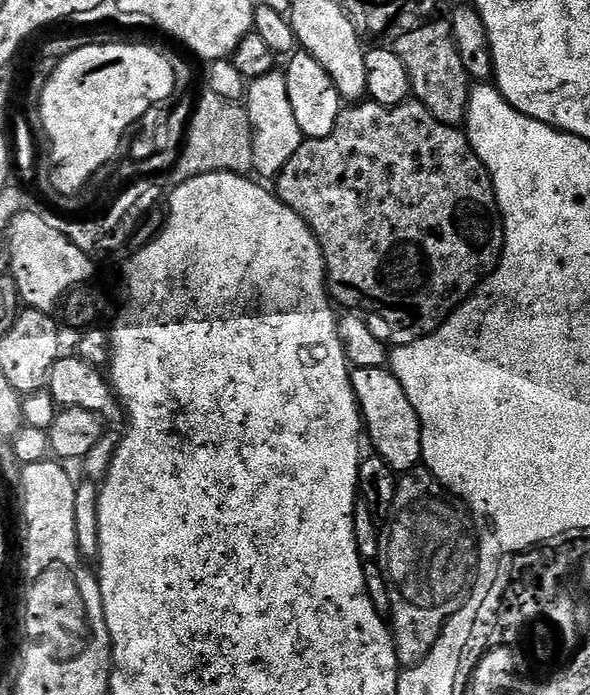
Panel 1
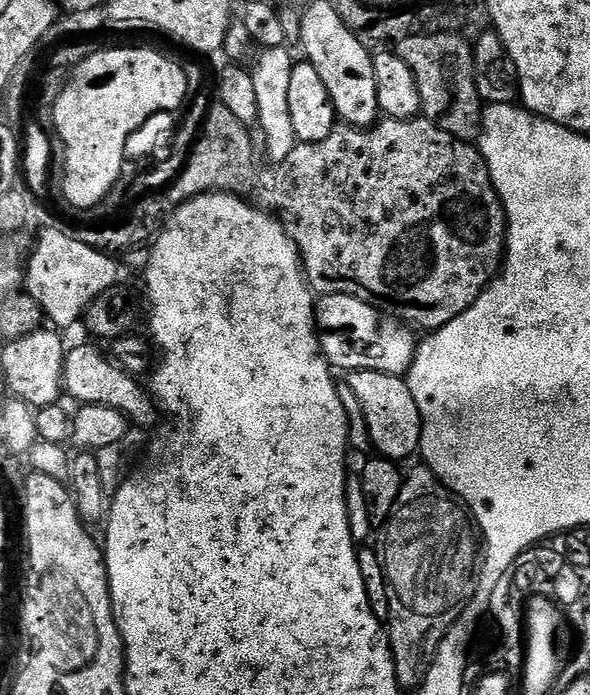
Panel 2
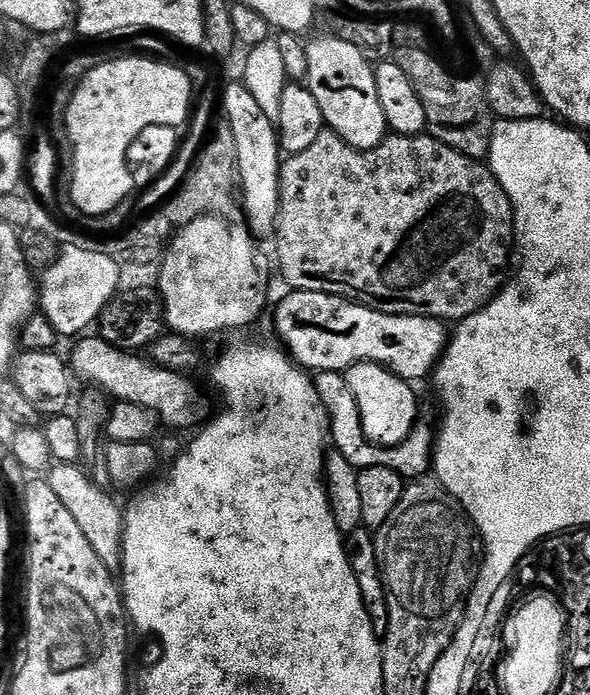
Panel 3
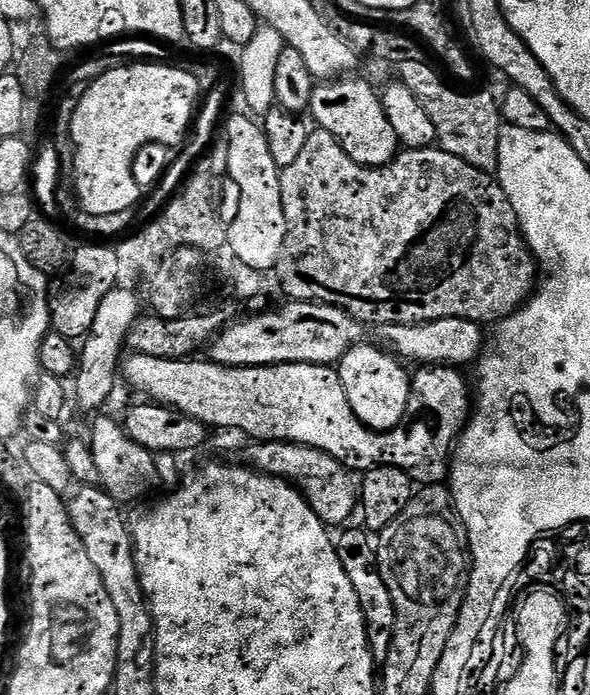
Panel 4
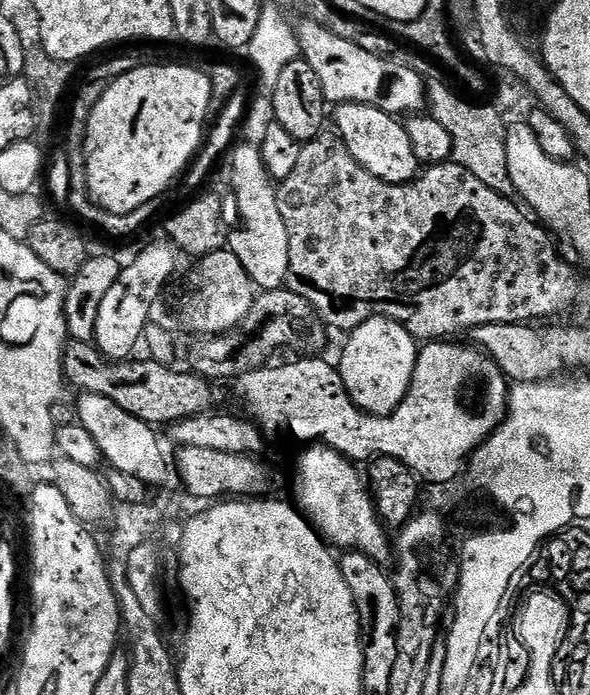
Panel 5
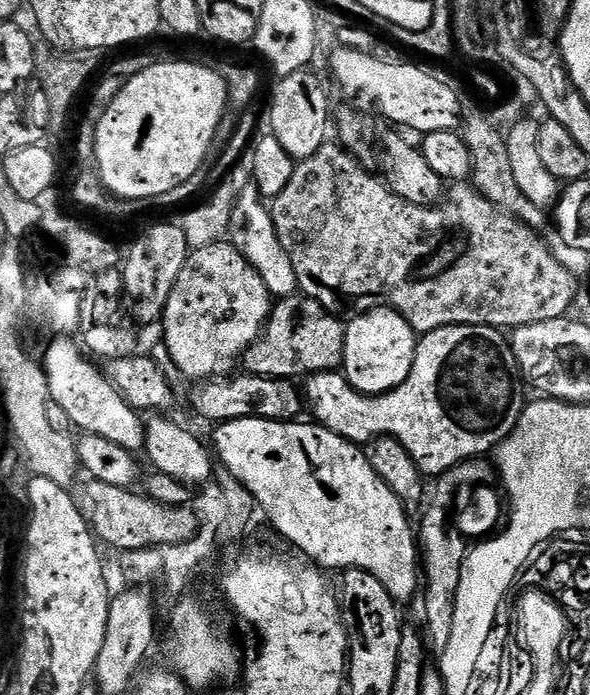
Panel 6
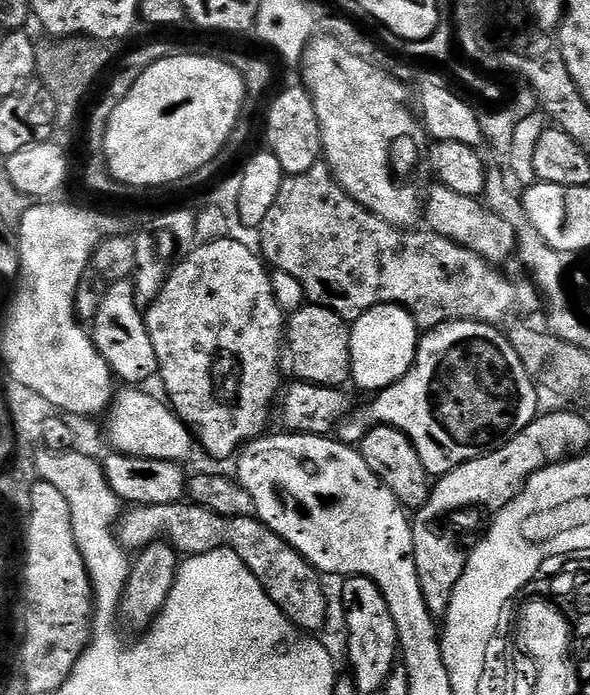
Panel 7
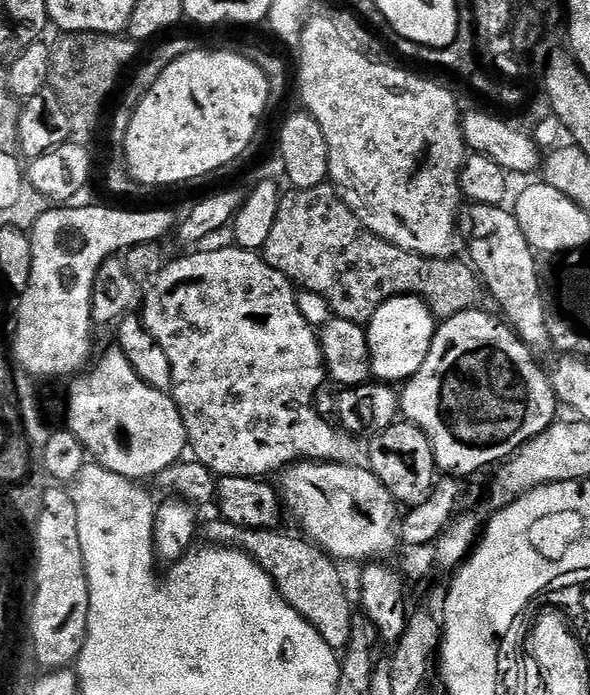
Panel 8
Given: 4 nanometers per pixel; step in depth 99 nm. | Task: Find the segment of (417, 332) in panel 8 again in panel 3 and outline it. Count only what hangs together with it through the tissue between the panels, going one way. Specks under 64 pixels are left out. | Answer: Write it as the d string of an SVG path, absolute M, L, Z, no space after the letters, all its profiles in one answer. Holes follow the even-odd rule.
M356 364L343 373L343 377L356 403L363 436L381 448L392 448L395 444L402 443L418 419L413 385L380 364Z

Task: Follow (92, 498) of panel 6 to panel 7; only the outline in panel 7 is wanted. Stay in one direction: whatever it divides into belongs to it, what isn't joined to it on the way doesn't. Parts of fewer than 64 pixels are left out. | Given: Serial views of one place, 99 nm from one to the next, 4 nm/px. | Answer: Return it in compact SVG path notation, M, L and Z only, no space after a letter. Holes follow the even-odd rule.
M191 502L167 504L166 506L132 506L118 521L118 539L125 550L143 550L156 540L165 540L176 552L185 557L201 556L219 548L230 547L238 558L258 578L266 594L284 611L284 617L308 634L324 624L328 604L324 601L324 588L320 585L321 573L309 564L306 557L298 554L274 530L250 516L219 516Z

